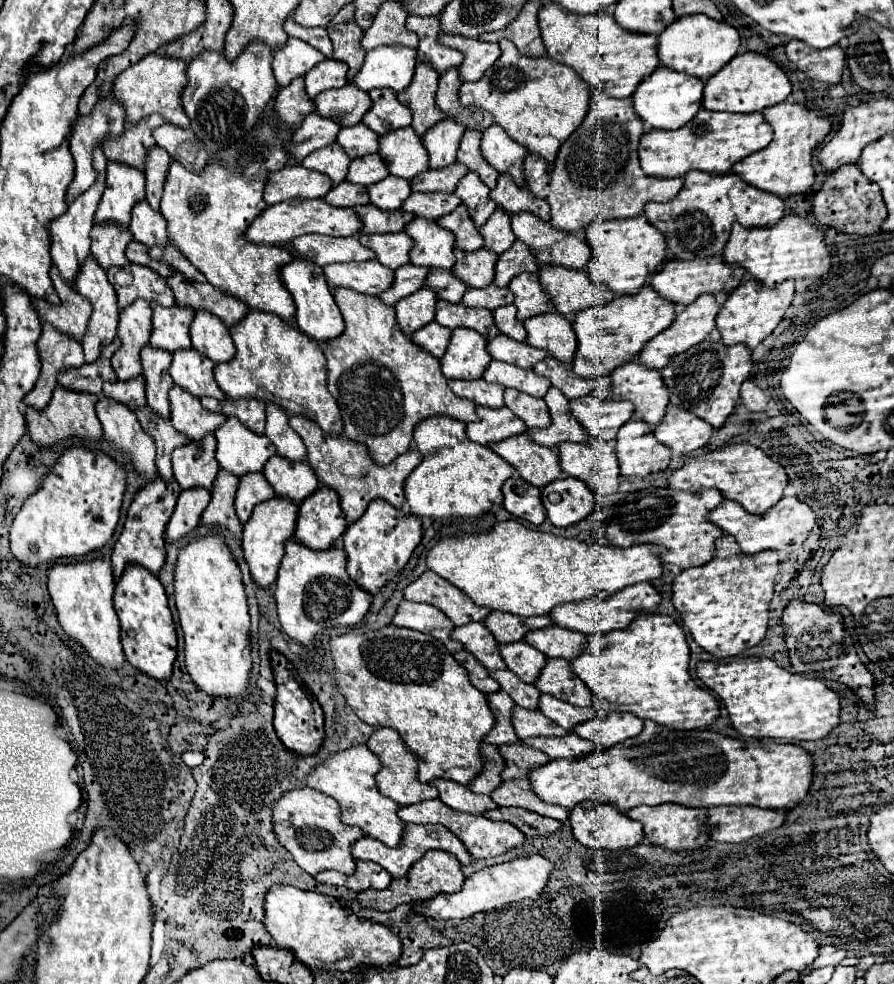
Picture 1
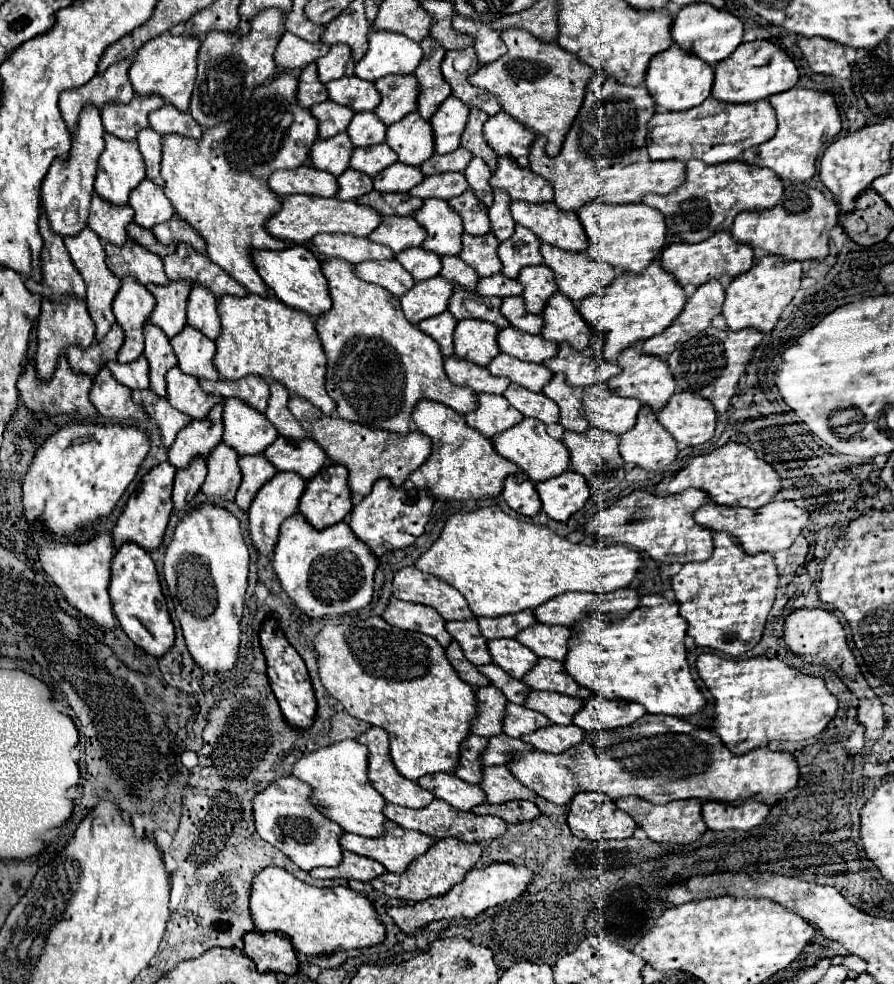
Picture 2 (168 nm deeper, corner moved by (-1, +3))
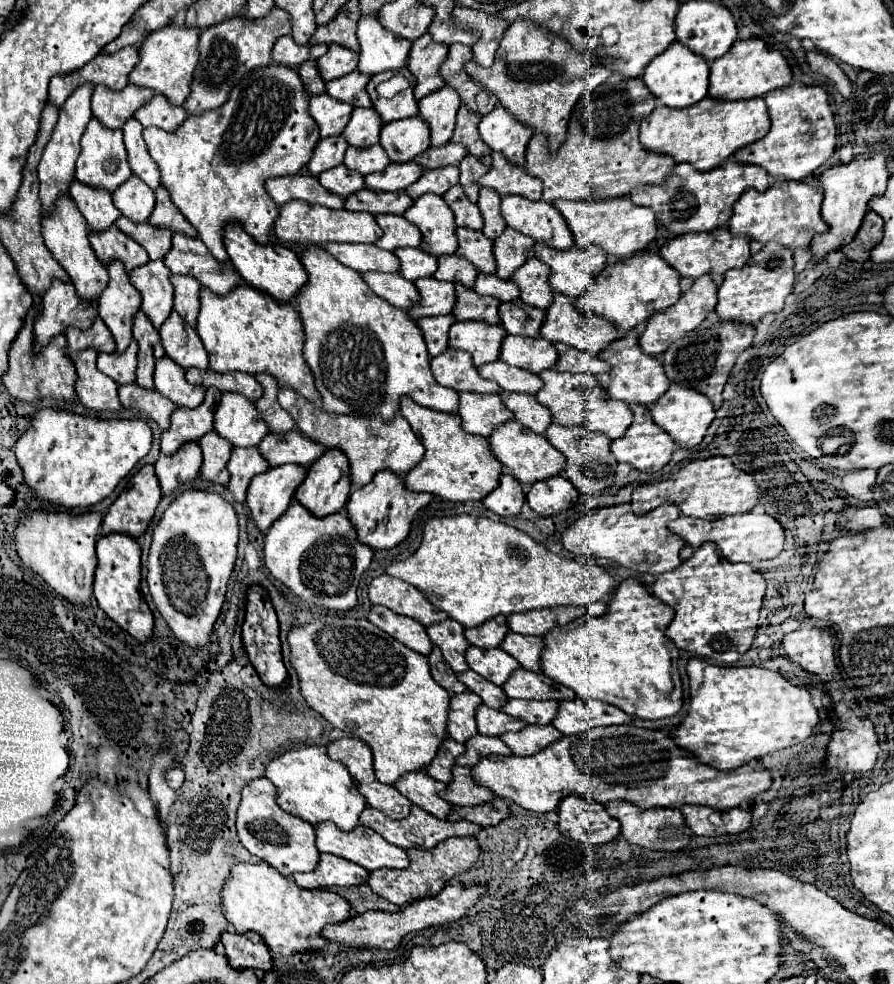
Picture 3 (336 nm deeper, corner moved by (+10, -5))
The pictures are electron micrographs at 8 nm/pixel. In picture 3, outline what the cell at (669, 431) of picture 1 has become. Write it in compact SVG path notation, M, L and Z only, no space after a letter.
M672 385L668 389L668 393L664 393L664 397L660 397L656 401L656 405L652 405L652 417L654 417L654 423L660 429L664 429L678 447L692 449L702 443L706 429L714 419L714 407L704 395L696 393L694 389L686 389L682 385Z

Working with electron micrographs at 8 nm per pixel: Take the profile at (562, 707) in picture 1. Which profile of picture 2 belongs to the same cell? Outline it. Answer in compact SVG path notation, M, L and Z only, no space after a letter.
M531 691L525 699L525 707L543 713L551 723L569 725L573 721L573 713L581 709L581 699L561 695L555 691Z

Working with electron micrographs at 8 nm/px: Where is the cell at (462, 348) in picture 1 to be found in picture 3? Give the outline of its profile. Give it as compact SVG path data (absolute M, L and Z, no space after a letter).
M456 321L450 327L450 349L460 349L472 355L476 367L498 359L500 343L506 337L502 325L486 325L482 321Z

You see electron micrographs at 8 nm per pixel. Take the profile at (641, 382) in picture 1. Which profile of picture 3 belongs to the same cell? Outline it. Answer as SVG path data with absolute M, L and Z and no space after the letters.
M636 331L616 339L610 347L606 347L604 351L600 351L598 355L600 359L608 361L612 365L612 371L608 375L600 377L600 385L604 387L604 391L608 393L608 397L624 401L624 403L640 403L640 405L654 405L658 401L658 397L662 397L666 393L666 389L670 387L670 381L662 369L662 365L640 351L638 347L638 339L636 339Z

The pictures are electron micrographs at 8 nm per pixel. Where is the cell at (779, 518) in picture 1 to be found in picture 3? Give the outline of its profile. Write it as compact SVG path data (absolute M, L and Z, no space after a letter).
M744 513L744 515L732 515L732 517L716 517L712 521L708 519L696 519L696 517L678 517L676 521L668 523L668 529L682 537L692 549L698 549L702 543L712 541L720 547L722 555L730 563L754 563L762 559L776 557L784 547L784 527L770 517L768 513Z

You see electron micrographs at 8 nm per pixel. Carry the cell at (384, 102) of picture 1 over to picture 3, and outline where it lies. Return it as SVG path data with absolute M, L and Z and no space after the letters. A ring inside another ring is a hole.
M400 69L400 71L384 71L380 75L374 75L366 87L370 99L372 99L372 105L374 105L374 111L380 115L382 123L390 123L390 121L396 121L396 119L406 119L406 117L412 117L412 115L418 115L418 103L412 95L414 91L414 77L408 69ZM394 75L404 75L408 81L410 81L410 87L402 93L398 93L394 99L382 99L378 97L376 93L376 85L394 77Z

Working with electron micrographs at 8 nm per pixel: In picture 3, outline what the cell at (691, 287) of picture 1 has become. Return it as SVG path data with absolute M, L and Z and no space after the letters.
M722 225L712 233L688 233L668 241L660 249L660 257L668 261L668 265L680 273L680 277L696 281L702 275L723 275L730 269L744 267L744 263L750 259L750 241L744 235L728 233L728 227Z

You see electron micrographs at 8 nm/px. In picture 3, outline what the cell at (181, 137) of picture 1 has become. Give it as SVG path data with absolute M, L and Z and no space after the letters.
M154 95L150 103L140 107L134 117L144 127L160 127L164 131L176 131L188 117L182 107L174 107L162 95Z

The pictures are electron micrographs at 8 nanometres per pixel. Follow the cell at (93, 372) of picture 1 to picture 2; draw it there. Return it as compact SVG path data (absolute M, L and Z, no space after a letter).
M115 323L101 341L95 341L85 349L79 345L71 345L65 351L65 355L73 371L87 373L93 377L101 369L101 365L105 365L111 359L117 359L121 345L123 345L123 329Z

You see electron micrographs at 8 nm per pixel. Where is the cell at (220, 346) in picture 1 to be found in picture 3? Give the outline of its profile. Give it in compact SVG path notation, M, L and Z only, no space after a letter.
M172 275L174 285L174 311L196 327L196 317L200 311L200 283L190 275Z

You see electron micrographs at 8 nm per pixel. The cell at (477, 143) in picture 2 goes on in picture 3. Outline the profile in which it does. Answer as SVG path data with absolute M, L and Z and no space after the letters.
M460 107L452 143L462 143L468 149L468 155L478 157L488 167L490 165L490 149L482 143L482 139L478 135L478 123L480 123L480 115L470 113L466 107Z

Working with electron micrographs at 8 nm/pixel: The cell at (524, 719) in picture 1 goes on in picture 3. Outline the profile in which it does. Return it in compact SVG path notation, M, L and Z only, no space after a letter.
M480 705L476 709L476 725L478 725L480 735L490 735L490 737L498 737L498 735L508 733L508 731L520 731L526 727L524 721L510 717L502 711L490 709L486 705Z

